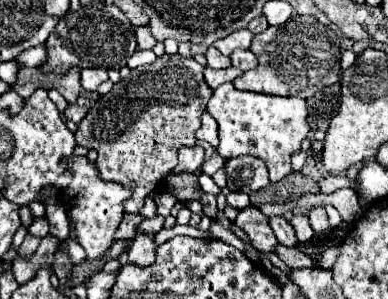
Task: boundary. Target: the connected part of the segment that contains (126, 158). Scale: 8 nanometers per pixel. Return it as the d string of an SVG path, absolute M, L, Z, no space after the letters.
M164 54L162 58L156 58L152 64L140 66L140 68L132 70L128 78L122 78L118 84L114 84L114 88L112 88L106 96L100 96L100 98L92 104L90 112L86 114L86 118L78 124L78 130L76 130L74 136L76 136L76 142L78 142L78 144L82 144L82 146L86 146L86 148L98 150L96 164L98 164L98 170L100 170L100 174L102 174L104 180L116 180L116 182L124 184L126 188L132 188L132 190L134 190L132 198L124 204L124 210L126 210L126 212L130 212L130 214L140 214L140 210L142 210L142 206L144 206L144 198L146 198L148 194L152 194L154 188L164 180L164 176L178 164L178 150L180 150L182 146L194 146L194 144L196 144L196 136L194 136L194 134L196 134L196 130L200 128L200 116L202 116L202 112L206 110L206 104L208 104L210 96L212 96L212 90L208 88L208 84L204 84L202 66L200 66L194 58L184 58L184 56L180 56L180 54L174 54L174 56Z

